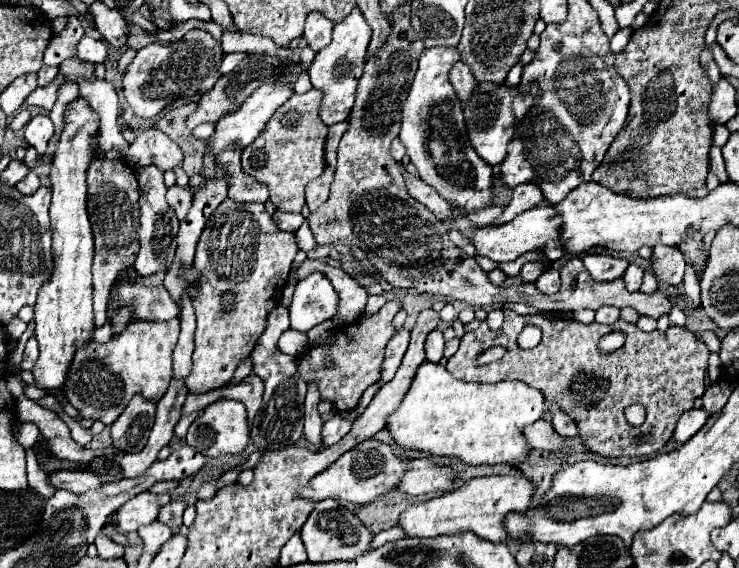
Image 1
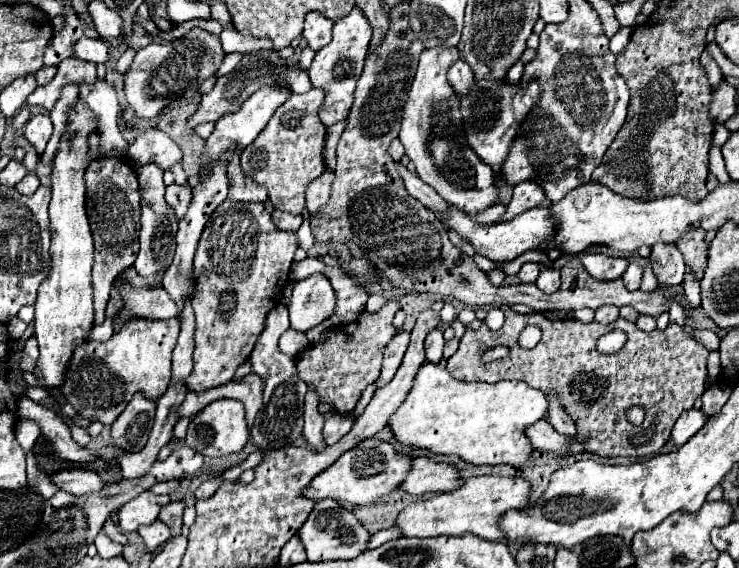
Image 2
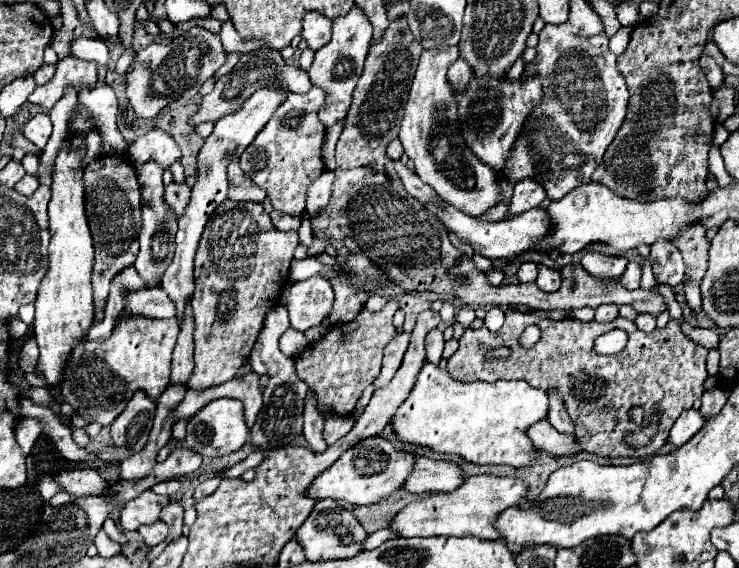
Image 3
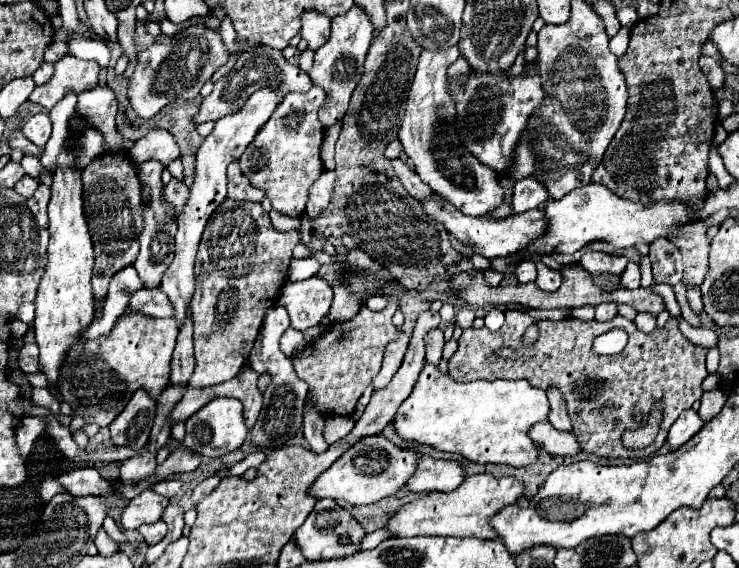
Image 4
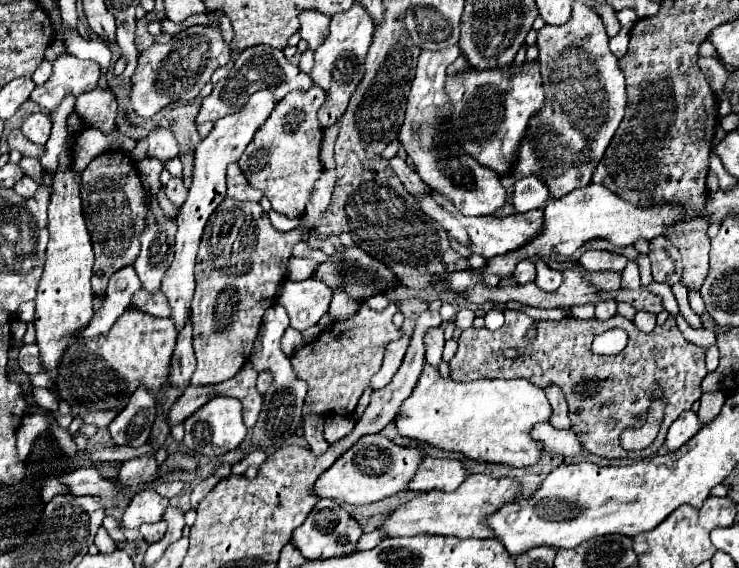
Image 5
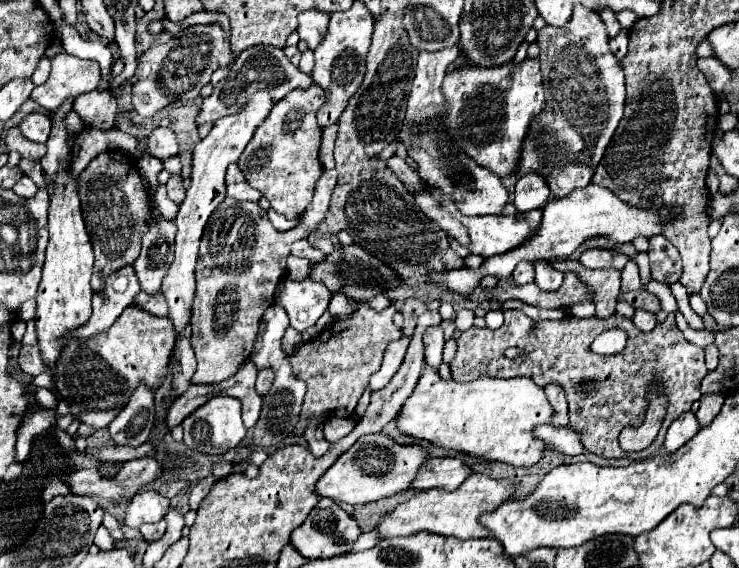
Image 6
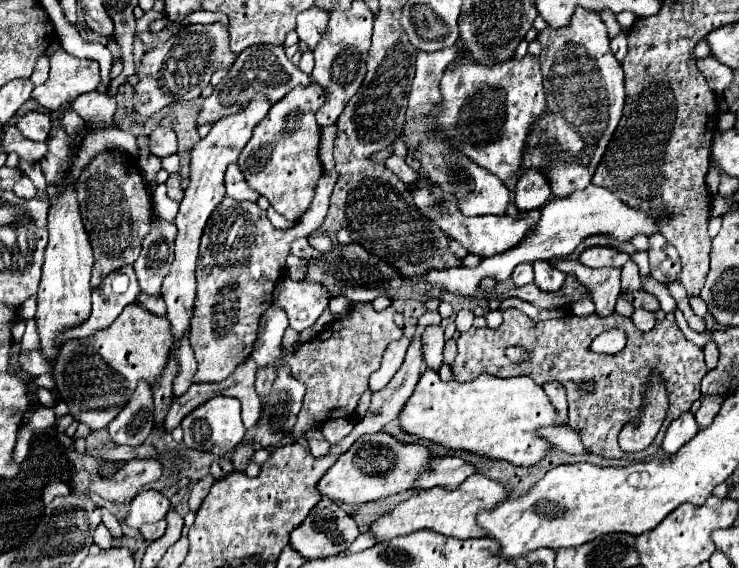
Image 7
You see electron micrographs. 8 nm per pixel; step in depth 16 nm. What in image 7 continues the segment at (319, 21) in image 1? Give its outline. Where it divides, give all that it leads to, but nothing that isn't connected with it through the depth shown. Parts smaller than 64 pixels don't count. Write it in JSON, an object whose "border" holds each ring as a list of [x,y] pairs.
{"border":[[[310,8],[300,12],[300,16],[296,18],[296,34],[300,36],[302,42],[308,44],[310,50],[314,50],[320,36],[324,34],[326,24],[328,24],[328,14],[320,8]]]}

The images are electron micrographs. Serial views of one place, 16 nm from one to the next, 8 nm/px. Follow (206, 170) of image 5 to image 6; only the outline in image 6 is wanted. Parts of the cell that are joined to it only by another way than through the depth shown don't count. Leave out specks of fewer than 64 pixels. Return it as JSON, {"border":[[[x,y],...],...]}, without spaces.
{"border":[[[258,92],[244,106],[244,110],[240,110],[238,114],[232,114],[232,116],[224,116],[218,122],[214,122],[214,128],[210,130],[210,134],[206,138],[202,138],[196,144],[196,148],[192,150],[190,186],[186,190],[184,202],[180,204],[180,212],[176,216],[176,220],[174,220],[174,224],[178,226],[176,258],[174,258],[170,270],[168,270],[168,276],[164,276],[164,284],[162,284],[162,294],[164,294],[168,310],[170,310],[168,312],[168,320],[172,320],[176,338],[190,324],[192,302],[194,302],[194,294],[196,294],[194,268],[196,268],[196,258],[198,258],[198,244],[200,244],[200,238],[202,238],[202,232],[204,232],[204,226],[206,226],[210,214],[214,212],[214,208],[226,196],[226,186],[224,186],[226,168],[228,168],[230,162],[238,162],[240,150],[244,150],[244,146],[248,144],[256,124],[260,124],[260,120],[264,120],[268,116],[272,106],[274,106],[274,102],[270,100],[268,92]]]}

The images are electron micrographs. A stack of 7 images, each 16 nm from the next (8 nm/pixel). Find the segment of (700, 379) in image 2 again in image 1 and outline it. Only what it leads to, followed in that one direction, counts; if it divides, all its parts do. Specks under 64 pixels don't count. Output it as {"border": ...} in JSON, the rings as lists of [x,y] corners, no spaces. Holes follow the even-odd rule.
{"border":[[[504,308],[502,328],[492,332],[488,326],[480,326],[474,332],[466,332],[458,352],[448,358],[446,368],[464,382],[522,380],[532,388],[540,388],[546,400],[556,398],[558,406],[576,422],[578,438],[590,452],[610,458],[641,457],[658,454],[672,438],[680,414],[690,410],[694,400],[704,394],[708,354],[710,350],[680,326],[668,326],[664,334],[660,330],[646,334],[622,318],[604,326],[598,322],[582,324],[576,320],[550,320],[546,316],[522,316]],[[528,324],[542,330],[542,340],[536,348],[522,350],[516,338]],[[612,330],[622,330],[626,344],[614,354],[602,354],[598,340]],[[492,346],[504,346],[508,354],[502,360],[480,366],[480,354]],[[632,404],[646,408],[646,422],[638,428],[628,424],[624,416],[624,410]],[[648,432],[650,436],[644,442],[636,440],[636,436]]]}

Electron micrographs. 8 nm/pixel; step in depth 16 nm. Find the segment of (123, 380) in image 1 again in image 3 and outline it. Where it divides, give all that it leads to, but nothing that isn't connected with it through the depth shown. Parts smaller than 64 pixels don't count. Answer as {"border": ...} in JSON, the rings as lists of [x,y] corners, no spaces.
{"border":[[[124,316],[114,326],[108,340],[82,340],[72,348],[60,380],[60,394],[66,402],[76,408],[86,422],[98,422],[100,426],[112,424],[112,420],[126,408],[126,402],[136,390],[144,390],[150,398],[158,398],[164,388],[170,384],[170,358],[178,338],[178,320],[148,320],[146,316]]]}

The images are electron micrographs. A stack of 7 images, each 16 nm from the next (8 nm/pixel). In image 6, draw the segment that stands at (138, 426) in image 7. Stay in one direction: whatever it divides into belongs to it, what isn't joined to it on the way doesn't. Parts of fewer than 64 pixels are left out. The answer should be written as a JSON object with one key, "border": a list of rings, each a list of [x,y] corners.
{"border":[[[140,382],[140,388],[136,388],[124,410],[110,422],[108,430],[116,444],[140,446],[146,442],[152,428],[154,428],[154,396],[146,388],[146,384]]]}

